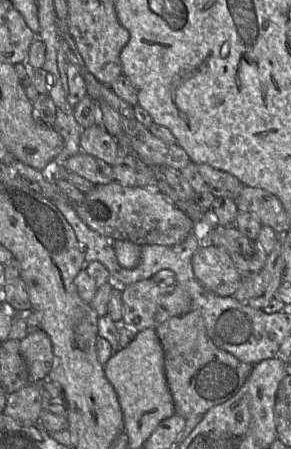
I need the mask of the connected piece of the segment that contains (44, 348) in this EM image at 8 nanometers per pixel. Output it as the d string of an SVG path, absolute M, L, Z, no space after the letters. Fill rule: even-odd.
M42 328L27 334L20 341L20 352L27 365L30 383L47 379L53 365L53 346Z

